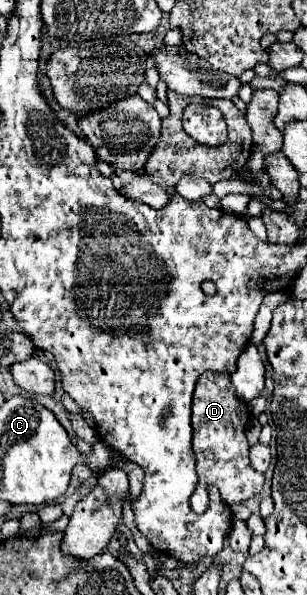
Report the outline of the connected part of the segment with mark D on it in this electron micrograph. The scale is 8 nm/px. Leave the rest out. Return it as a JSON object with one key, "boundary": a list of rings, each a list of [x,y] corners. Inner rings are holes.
{"boundary":[[[205,372],[193,394],[193,450],[197,456],[199,486],[191,496],[191,508],[203,512],[207,508],[207,486],[215,484],[225,504],[237,504],[253,498],[263,488],[263,474],[249,464],[249,444],[245,430],[249,424],[247,404],[235,396],[231,376],[221,372]]]}

